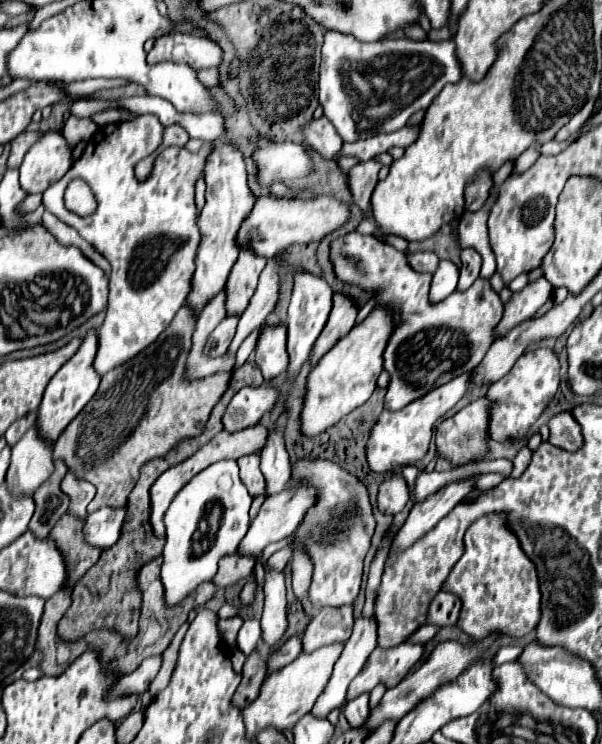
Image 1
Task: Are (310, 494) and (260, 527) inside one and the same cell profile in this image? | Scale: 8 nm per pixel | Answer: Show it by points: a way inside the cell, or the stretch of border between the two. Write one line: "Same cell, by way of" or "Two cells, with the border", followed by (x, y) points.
Same cell, by way of (288, 516)

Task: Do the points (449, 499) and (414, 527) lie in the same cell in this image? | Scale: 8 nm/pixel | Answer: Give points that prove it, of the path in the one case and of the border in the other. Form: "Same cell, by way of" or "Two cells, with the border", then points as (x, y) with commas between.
Same cell, by way of (434, 511)

